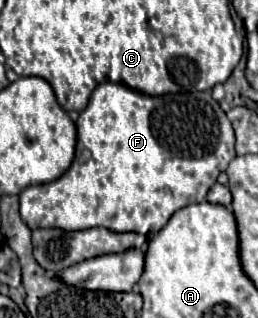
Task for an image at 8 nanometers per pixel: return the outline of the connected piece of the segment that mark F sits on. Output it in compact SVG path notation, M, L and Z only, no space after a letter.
M107 81L95 87L89 105L81 111L75 125L77 147L71 167L55 181L31 185L19 193L21 219L31 231L41 227L63 231L107 227L109 231L135 231L153 237L177 209L205 201L217 175L225 171L235 157L231 121L211 97L211 91L151 97L123 83Z

